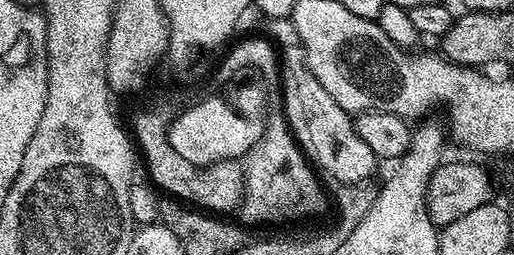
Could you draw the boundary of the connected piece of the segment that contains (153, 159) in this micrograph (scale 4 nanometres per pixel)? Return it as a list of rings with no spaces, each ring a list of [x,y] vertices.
[[[134,119],[134,129],[134,139],[142,152],[143,162],[144,159],[148,162],[147,178],[165,196],[179,199],[208,213],[232,213],[237,210],[244,195],[244,168],[237,160],[223,159],[208,167],[195,167],[179,153],[174,153],[168,135],[160,135],[160,119]]]

